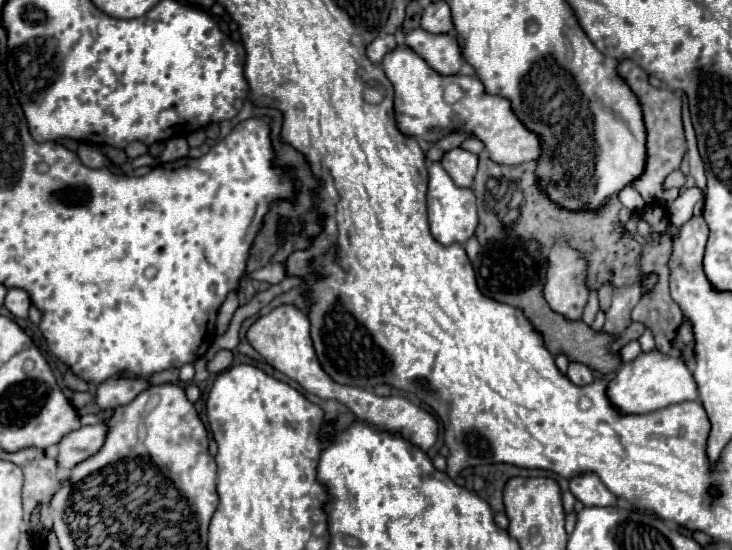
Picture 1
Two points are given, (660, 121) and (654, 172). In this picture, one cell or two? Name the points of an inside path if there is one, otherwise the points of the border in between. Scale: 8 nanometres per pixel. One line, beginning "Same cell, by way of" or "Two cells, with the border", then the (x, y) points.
Same cell, by way of (661, 147)

